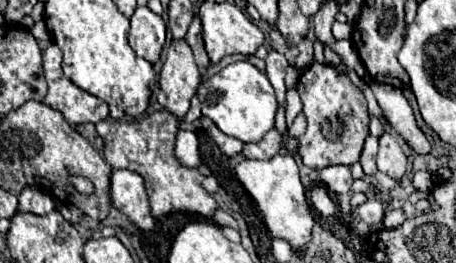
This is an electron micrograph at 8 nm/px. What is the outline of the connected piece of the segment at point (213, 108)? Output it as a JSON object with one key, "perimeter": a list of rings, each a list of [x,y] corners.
{"perimeter":[[[233,62],[225,66],[221,72],[203,82],[197,94],[201,100],[203,116],[211,118],[221,132],[239,138],[245,144],[259,142],[275,126],[275,114],[279,108],[275,90],[265,72],[257,70],[249,62]]]}

